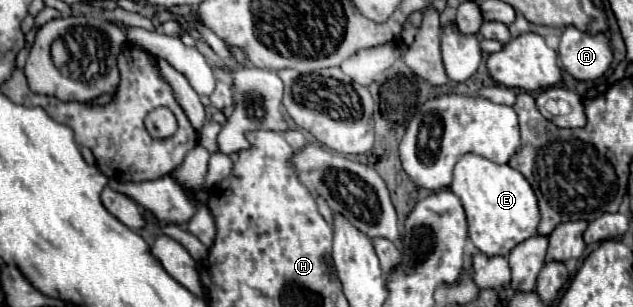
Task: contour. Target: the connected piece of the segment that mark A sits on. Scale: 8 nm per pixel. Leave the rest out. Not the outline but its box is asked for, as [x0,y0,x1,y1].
[559,25,613,81]

